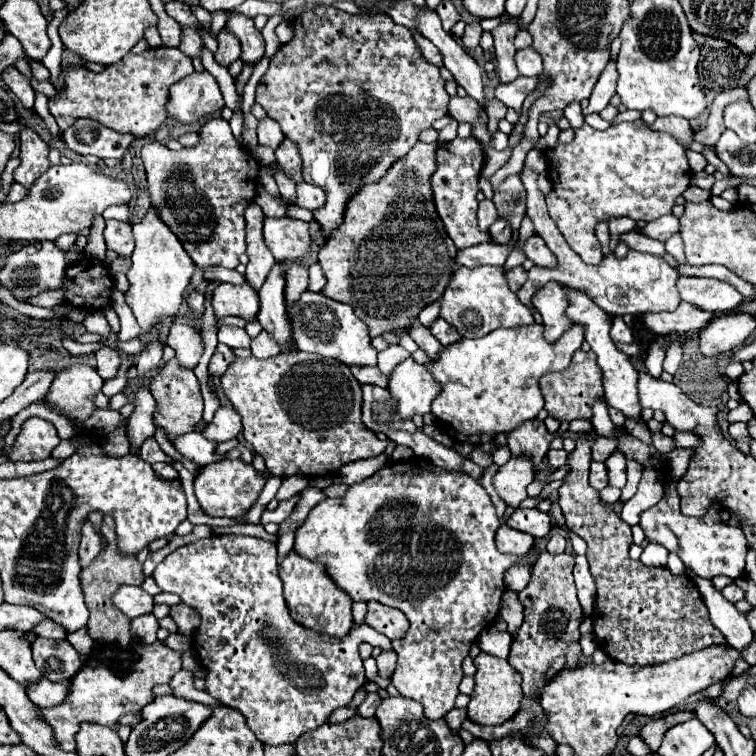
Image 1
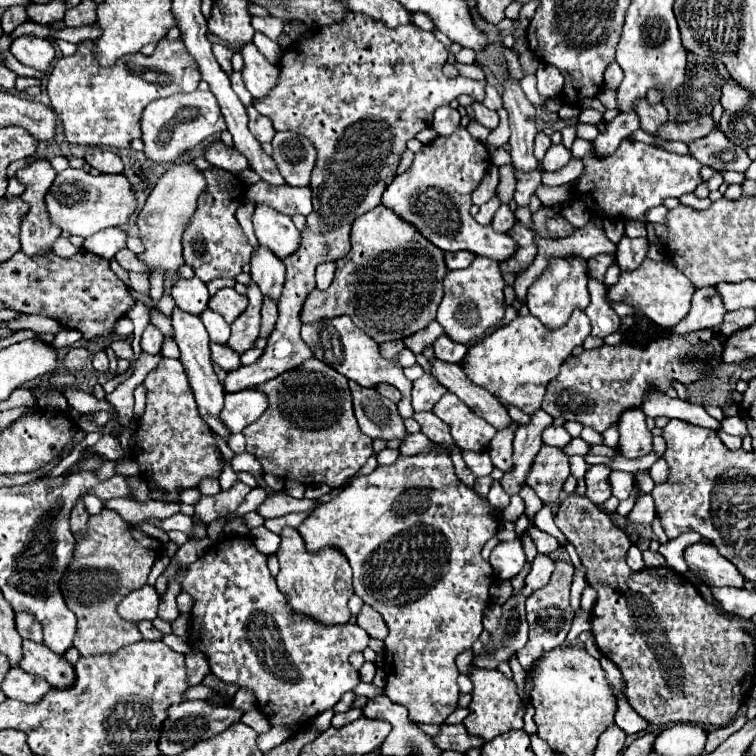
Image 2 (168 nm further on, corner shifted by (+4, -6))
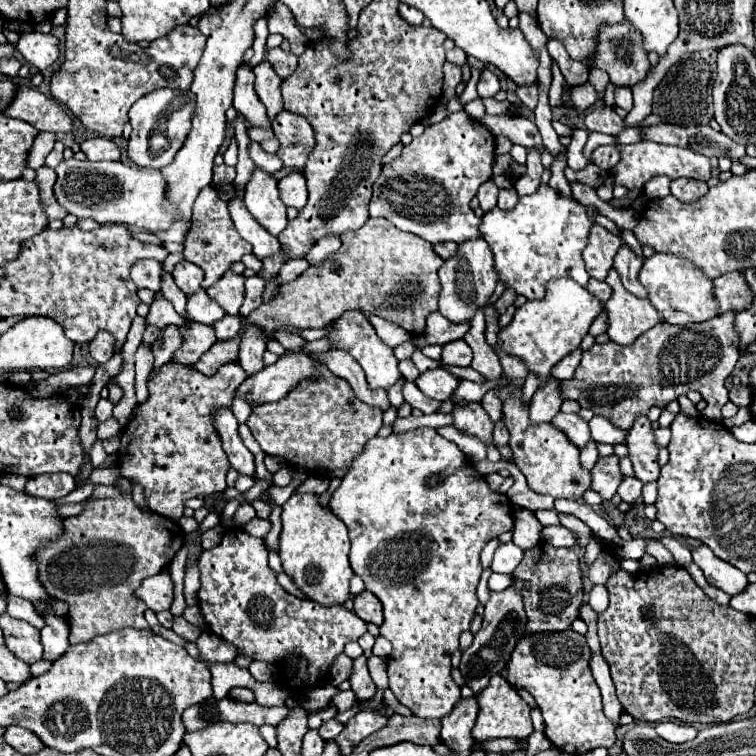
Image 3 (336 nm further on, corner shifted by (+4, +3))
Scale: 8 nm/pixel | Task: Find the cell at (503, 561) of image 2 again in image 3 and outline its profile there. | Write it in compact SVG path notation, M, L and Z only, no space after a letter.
M512 541L502 543L494 553L492 571L496 571L496 573L514 573L516 567L520 565L520 561L522 561L522 555L524 555L524 551L518 545L514 545Z

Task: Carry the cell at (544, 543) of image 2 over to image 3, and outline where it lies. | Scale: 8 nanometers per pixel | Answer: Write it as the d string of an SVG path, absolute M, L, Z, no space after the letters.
M558 525L558 527L542 527L540 539L554 545L554 547L572 547L572 545L576 545L576 539L574 539L572 531L568 531L562 525Z

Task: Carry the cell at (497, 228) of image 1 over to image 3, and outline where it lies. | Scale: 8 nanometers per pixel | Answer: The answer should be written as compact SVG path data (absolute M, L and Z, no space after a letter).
M502 189L502 191L500 191L500 195L498 195L498 207L500 207L500 209L504 209L504 211L512 209L512 207L516 205L516 201L518 201L518 195L516 195L516 191L514 191L514 189L510 189L510 191Z

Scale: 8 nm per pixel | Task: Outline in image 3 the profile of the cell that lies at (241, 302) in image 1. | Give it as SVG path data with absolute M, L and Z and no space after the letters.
M226 271L222 279L206 289L208 297L214 299L228 315L236 315L244 301L244 275Z

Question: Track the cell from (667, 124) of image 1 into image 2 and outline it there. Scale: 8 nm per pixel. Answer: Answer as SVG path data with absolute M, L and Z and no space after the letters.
M638 98L634 110L640 118L640 128L644 132L654 132L660 124L664 124L668 120L668 112L666 112L664 104L650 104L646 98Z

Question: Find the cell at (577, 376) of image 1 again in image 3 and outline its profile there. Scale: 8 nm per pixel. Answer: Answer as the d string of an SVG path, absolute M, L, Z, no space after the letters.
M728 311L700 325L670 325L662 321L628 347L620 347L614 341L604 345L594 343L582 353L574 377L560 383L560 395L562 399L578 401L582 409L590 409L594 415L608 417L608 421L620 429L630 429L638 413L648 413L652 405L664 409L666 403L694 389L708 403L702 415L712 421L722 421L720 407L728 403L724 381L740 357L740 353L736 353L732 317L736 317L736 313Z

